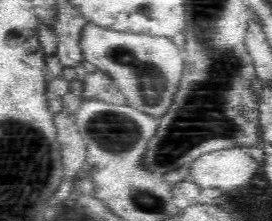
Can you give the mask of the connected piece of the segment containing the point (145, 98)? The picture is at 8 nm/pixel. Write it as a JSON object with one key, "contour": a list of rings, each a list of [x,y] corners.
{"contour":[[[87,24],[81,36],[80,46],[84,60],[92,62],[98,71],[116,82],[128,106],[148,116],[164,116],[168,112],[170,104],[174,102],[178,78],[181,78],[184,66],[180,48],[172,42],[172,38],[150,34],[118,34],[116,31]]]}

